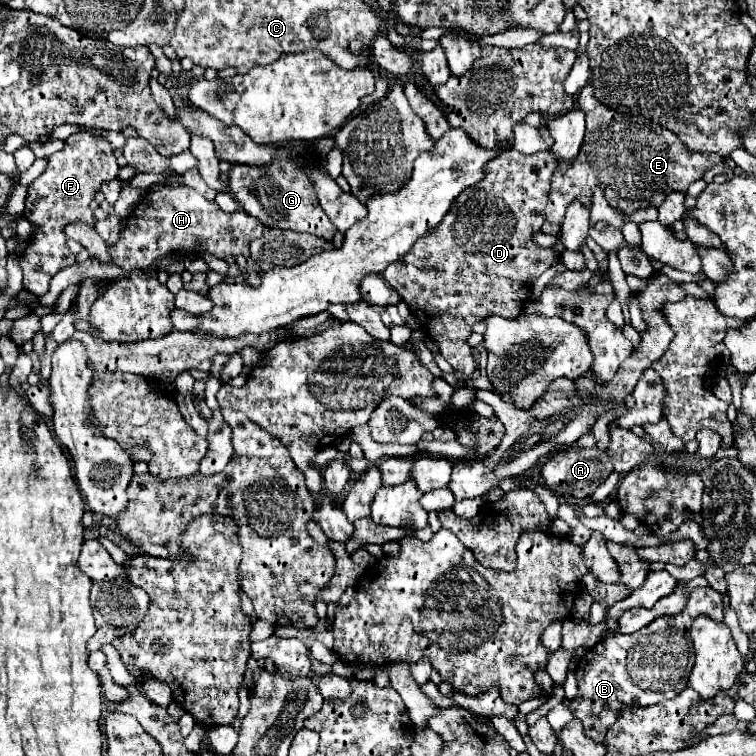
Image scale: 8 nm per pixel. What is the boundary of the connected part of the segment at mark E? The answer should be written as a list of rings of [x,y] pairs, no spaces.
[[[586,85],[578,93],[578,107],[586,113],[586,137],[582,143],[582,149],[574,161],[560,161],[550,183],[550,193],[544,209],[544,217],[548,223],[562,223],[562,217],[566,213],[566,207],[572,201],[580,201],[588,211],[592,209],[592,193],[594,187],[604,189],[604,197],[608,203],[618,211],[630,215],[638,207],[658,207],[670,193],[686,193],[688,185],[698,181],[712,165],[722,163],[724,159],[716,153],[692,153],[678,141],[674,133],[670,133],[666,127],[656,125],[640,115],[628,115],[628,113],[614,113],[606,109],[598,99],[594,99],[592,87]]]

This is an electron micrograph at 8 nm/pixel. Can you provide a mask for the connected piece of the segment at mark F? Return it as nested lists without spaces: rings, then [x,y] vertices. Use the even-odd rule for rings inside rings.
[[[76,133],[66,139],[66,147],[60,153],[54,153],[48,161],[46,171],[28,187],[26,211],[24,217],[38,225],[34,239],[20,257],[20,267],[24,271],[24,289],[36,297],[42,297],[48,291],[52,275],[60,269],[74,265],[74,255],[66,245],[64,227],[74,221],[84,221],[88,225],[96,223],[96,217],[90,209],[94,193],[100,189],[102,181],[114,179],[120,167],[112,155],[112,145],[104,139],[96,139],[90,133]]]

